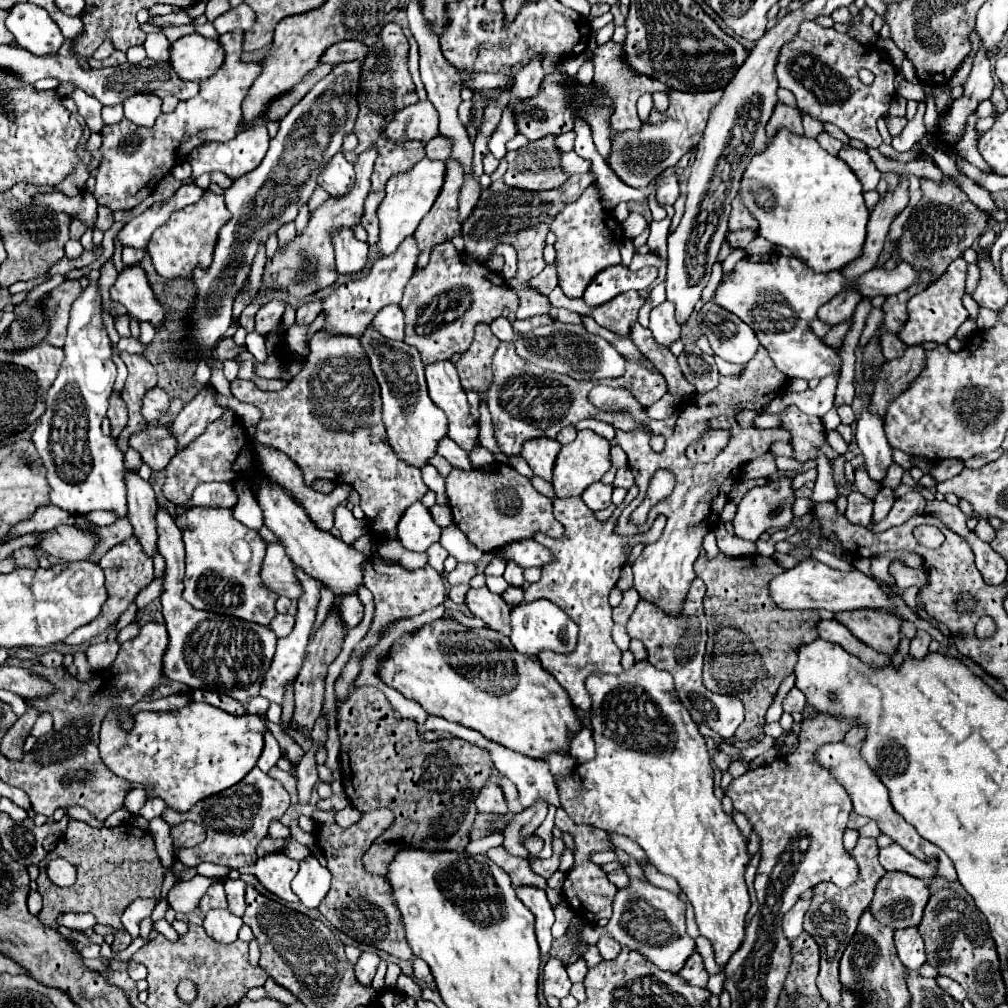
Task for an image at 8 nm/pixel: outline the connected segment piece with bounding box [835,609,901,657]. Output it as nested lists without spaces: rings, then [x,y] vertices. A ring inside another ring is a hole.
[[[859,609],[855,613],[837,613],[835,615],[857,639],[861,639],[865,645],[873,647],[879,653],[893,655],[899,645],[899,629],[901,621],[883,611],[873,609]]]

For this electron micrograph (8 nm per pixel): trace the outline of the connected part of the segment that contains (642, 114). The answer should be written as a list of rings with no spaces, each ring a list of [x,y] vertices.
[[[643,94],[637,102],[637,112],[641,121],[646,121],[653,107],[652,94]]]

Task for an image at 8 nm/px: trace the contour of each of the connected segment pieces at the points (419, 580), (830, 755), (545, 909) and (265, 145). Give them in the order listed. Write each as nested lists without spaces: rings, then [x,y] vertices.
[[[371,555],[367,565],[363,565],[365,571],[365,587],[375,597],[375,617],[371,623],[369,633],[363,641],[359,641],[347,661],[347,665],[341,669],[341,675],[335,681],[335,701],[343,703],[349,697],[349,689],[355,683],[357,675],[361,673],[361,659],[367,655],[367,651],[379,641],[379,633],[383,633],[391,623],[419,615],[427,609],[433,609],[445,601],[445,581],[433,567],[423,567],[417,571],[407,571],[401,565],[385,565],[377,555]]]
[[[835,743],[835,745],[825,745],[819,753],[817,753],[817,759],[821,765],[825,765],[827,769],[831,769],[831,775],[835,779],[841,781],[841,785],[847,789],[847,793],[851,793],[851,801],[853,801],[853,811],[857,815],[863,815],[863,817],[869,817],[873,819],[881,833],[891,837],[897,845],[901,845],[905,851],[909,851],[911,855],[915,855],[917,859],[921,861],[931,861],[931,859],[937,859],[937,877],[943,877],[947,881],[955,881],[957,879],[957,873],[955,873],[955,867],[951,865],[951,859],[935,845],[923,841],[917,833],[915,833],[915,827],[909,825],[907,821],[903,821],[903,817],[899,813],[895,813],[891,801],[889,801],[889,791],[887,787],[879,781],[879,777],[875,775],[875,771],[867,765],[867,761],[861,757],[861,747],[863,743],[857,743],[857,745],[845,745],[845,743]]]
[[[531,887],[517,889],[517,897],[535,915],[535,933],[537,933],[537,941],[541,947],[541,955],[547,955],[551,949],[551,943],[553,943],[551,925],[553,925],[555,917],[553,917],[553,907],[547,901],[545,891],[531,889]]]
[[[255,123],[255,125],[249,125],[245,131],[237,133],[237,137],[233,137],[227,143],[201,145],[199,149],[195,149],[195,153],[191,153],[189,163],[193,167],[193,177],[195,179],[201,173],[209,173],[209,171],[221,171],[221,173],[225,173],[231,179],[239,179],[239,177],[251,173],[255,167],[261,165],[267,149],[269,149],[269,133],[267,133],[267,127],[263,123]]]

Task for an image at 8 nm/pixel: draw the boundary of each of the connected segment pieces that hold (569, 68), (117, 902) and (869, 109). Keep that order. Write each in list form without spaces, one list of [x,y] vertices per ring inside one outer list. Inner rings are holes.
[[[581,53],[579,57],[569,57],[569,59],[565,59],[565,65],[563,65],[563,71],[565,73],[569,73],[571,77],[575,77],[577,75],[577,71],[579,71],[579,67],[585,63],[585,55]]]
[[[69,817],[67,831],[59,837],[57,847],[45,857],[43,869],[39,869],[37,887],[39,887],[39,893],[43,897],[43,909],[39,913],[39,921],[43,925],[55,929],[57,927],[55,919],[61,913],[93,913],[99,925],[113,927],[113,929],[119,931],[119,929],[123,929],[123,925],[121,925],[121,913],[127,909],[127,905],[133,903],[139,897],[159,897],[161,895],[161,885],[163,885],[163,877],[165,877],[165,869],[163,869],[163,865],[161,865],[161,861],[157,857],[155,841],[153,841],[151,833],[147,833],[147,831],[143,831],[139,827],[133,827],[133,825],[117,825],[113,829],[105,829],[105,827],[103,829],[93,829],[87,823]],[[55,857],[67,859],[77,869],[77,881],[75,881],[75,885],[61,889],[61,887],[53,885],[47,879],[45,865],[51,859],[55,859]]]
[[[803,23],[797,37],[781,49],[775,71],[779,87],[789,89],[795,95],[797,107],[803,113],[821,123],[837,125],[851,139],[859,139],[867,147],[879,147],[883,143],[877,131],[877,119],[887,113],[889,103],[895,97],[893,79],[897,75],[897,69],[883,53],[857,43],[847,33],[837,33],[819,23]],[[861,67],[873,71],[875,81],[871,85],[861,83]]]

